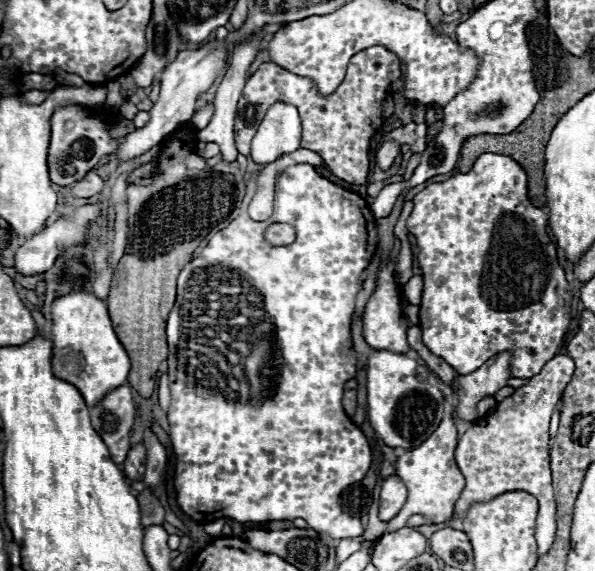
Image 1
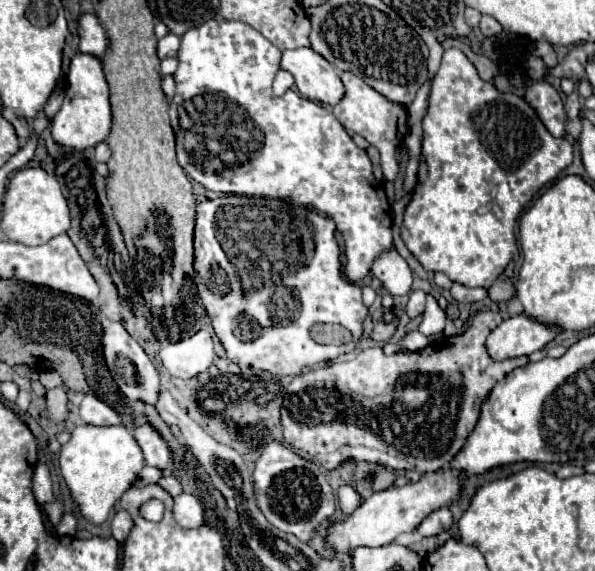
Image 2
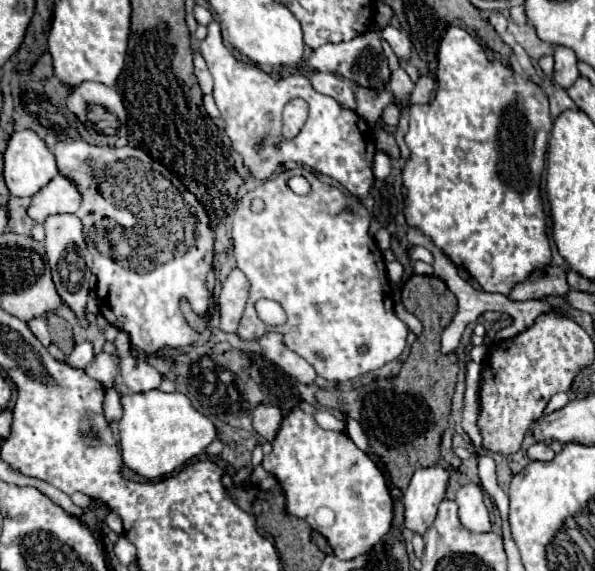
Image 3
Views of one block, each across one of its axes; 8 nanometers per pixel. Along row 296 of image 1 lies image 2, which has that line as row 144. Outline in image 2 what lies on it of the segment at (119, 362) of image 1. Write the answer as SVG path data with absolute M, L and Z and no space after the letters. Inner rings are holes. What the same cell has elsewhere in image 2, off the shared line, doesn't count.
M76 54L72 58L66 80L68 80L66 98L60 112L52 120L52 138L60 146L68 146L74 150L94 148L96 144L106 140L106 136L110 134L110 122L112 122L110 102L108 102L108 84L106 84L100 60L90 54Z

